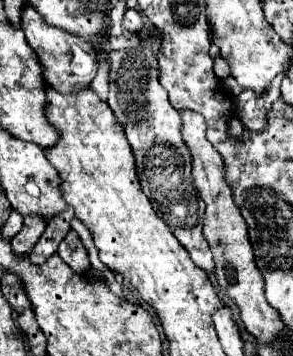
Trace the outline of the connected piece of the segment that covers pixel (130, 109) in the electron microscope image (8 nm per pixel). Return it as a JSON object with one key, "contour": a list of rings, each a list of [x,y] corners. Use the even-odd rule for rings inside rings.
{"contour":[[[151,47],[145,49],[125,49],[111,51],[111,75],[109,75],[109,107],[119,117],[125,135],[131,143],[137,175],[143,193],[151,201],[155,213],[169,225],[171,233],[189,251],[193,263],[205,271],[213,271],[213,257],[207,241],[201,235],[203,227],[203,205],[195,195],[195,185],[191,177],[191,155],[181,139],[179,113],[171,107],[167,91],[159,85],[157,57]],[[165,155],[165,157],[157,157]]]}

